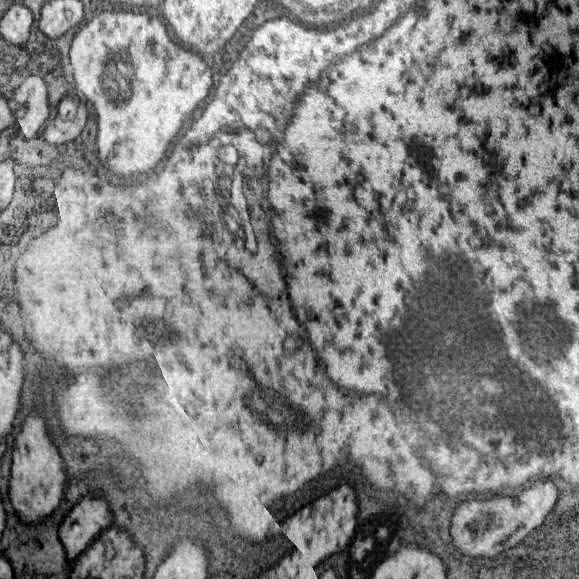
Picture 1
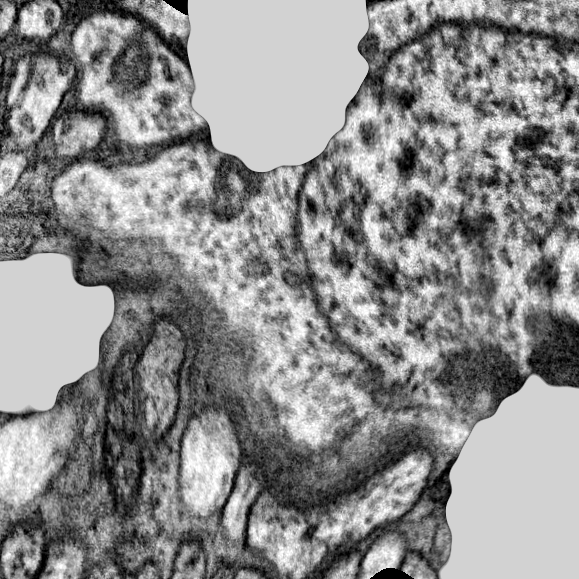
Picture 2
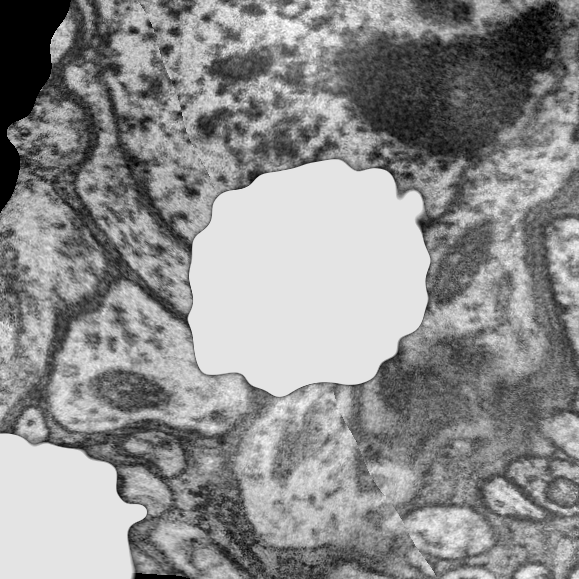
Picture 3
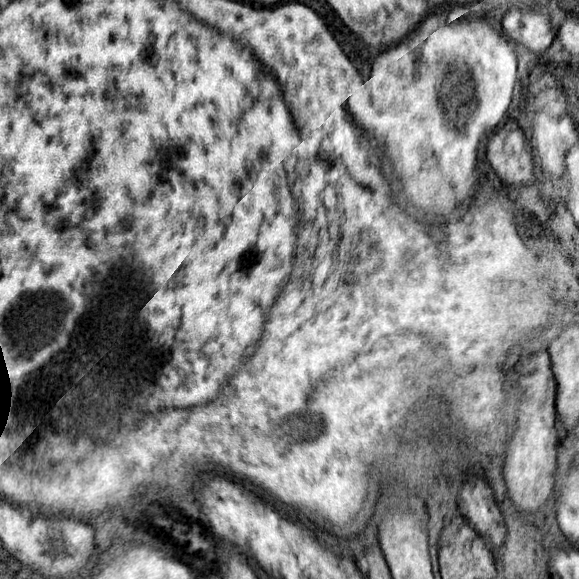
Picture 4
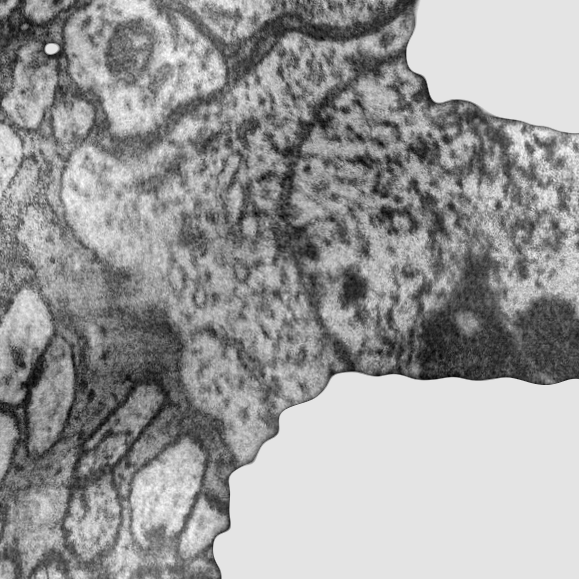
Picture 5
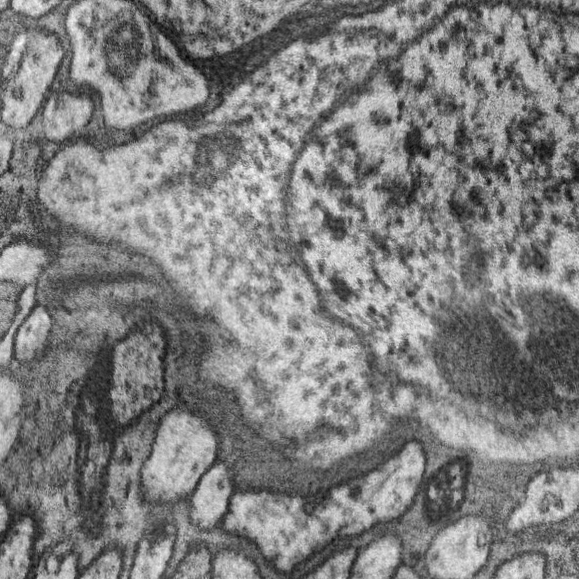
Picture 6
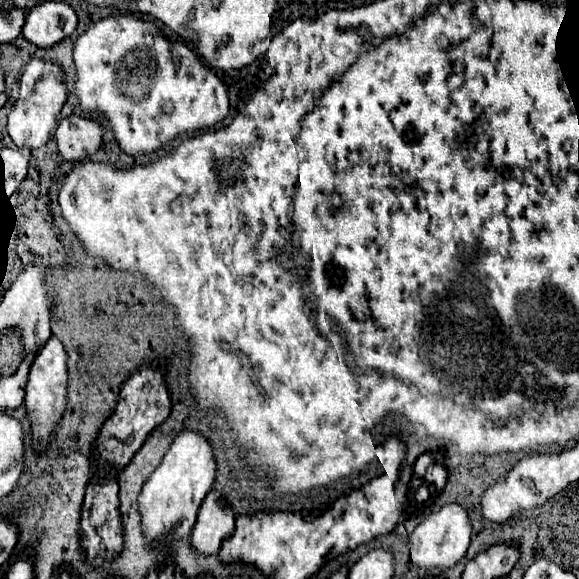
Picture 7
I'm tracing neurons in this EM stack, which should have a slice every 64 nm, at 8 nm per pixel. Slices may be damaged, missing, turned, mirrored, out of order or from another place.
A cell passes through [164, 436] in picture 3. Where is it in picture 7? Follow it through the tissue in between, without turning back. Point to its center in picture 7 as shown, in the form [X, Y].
[78, 138]

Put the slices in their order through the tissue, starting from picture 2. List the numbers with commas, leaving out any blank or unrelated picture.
2, 6, 7, 5, 4, 1, 3

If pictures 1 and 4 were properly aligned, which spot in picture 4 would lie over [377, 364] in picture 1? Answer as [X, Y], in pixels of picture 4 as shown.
[169, 382]

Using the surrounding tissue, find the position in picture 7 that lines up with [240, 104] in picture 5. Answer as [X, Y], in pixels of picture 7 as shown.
[245, 132]

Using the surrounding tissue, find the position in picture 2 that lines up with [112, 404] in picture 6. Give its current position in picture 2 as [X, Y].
[135, 438]

